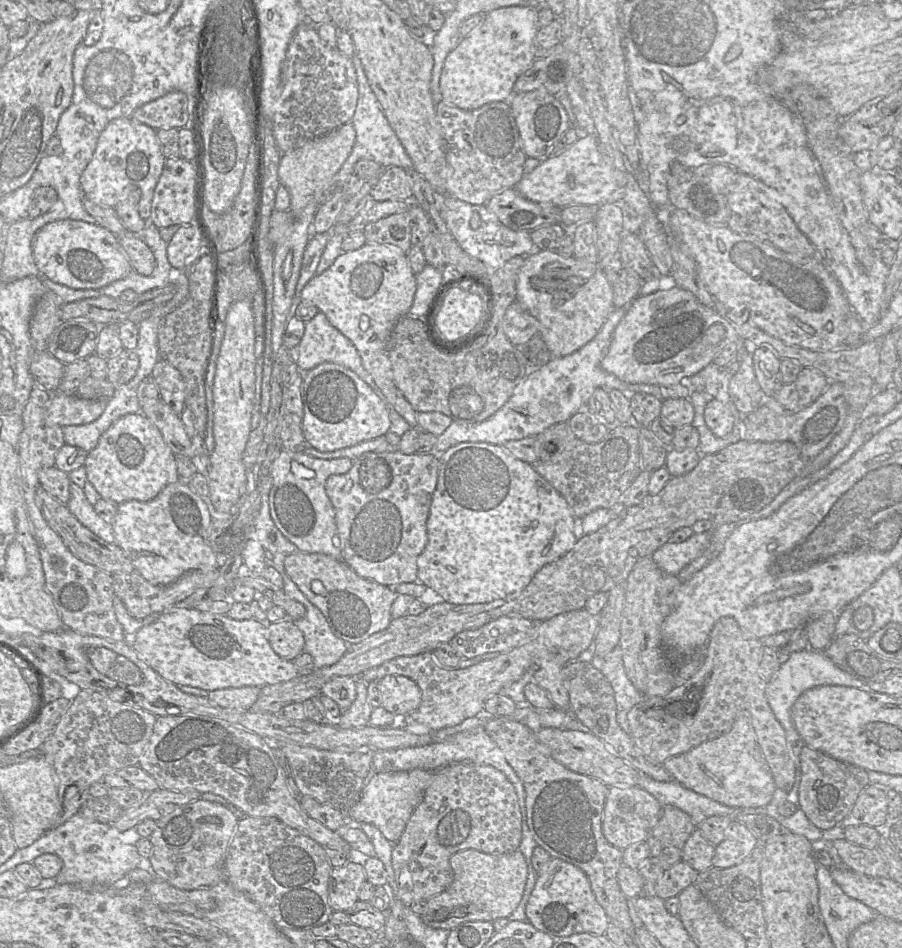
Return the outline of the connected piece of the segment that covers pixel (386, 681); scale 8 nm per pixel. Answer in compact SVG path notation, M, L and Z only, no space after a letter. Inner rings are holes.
M387 675L378 682L382 707L395 716L405 716L418 709L422 692L404 675Z

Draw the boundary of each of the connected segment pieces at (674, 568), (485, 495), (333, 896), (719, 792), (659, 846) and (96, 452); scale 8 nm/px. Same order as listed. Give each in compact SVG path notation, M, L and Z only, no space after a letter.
M711 531L694 533L685 541L666 542L651 555L659 568L677 575L689 562L699 557L710 544Z
M463 442L447 449L438 459L437 484L432 495L430 514L427 520L428 541L417 560L418 582L433 589L448 603L477 604L492 602L524 589L544 565L569 552L581 536L584 535L579 534L578 520L567 501L535 471L532 464L515 458L501 445L486 442Z
M349 861L338 868L332 867L328 881L328 899L334 911L347 912L359 901L359 891L366 874L363 865Z
M746 710L737 715L727 733L668 758L663 766L672 779L684 787L730 807L765 806L776 789L772 772L757 743L750 713Z
M664 805L657 824L645 840L650 857L658 859L665 870L681 861L685 842L695 828L686 812Z
M141 412L121 417L104 432L98 445L88 453L84 467L88 481L101 497L116 505L130 500L150 501L158 496L166 486L180 480L175 455L165 443L159 429Z

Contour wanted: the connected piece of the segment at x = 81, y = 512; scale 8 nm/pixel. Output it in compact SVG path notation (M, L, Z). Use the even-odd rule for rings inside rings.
M70 481L69 492L67 507L70 512L94 534L108 543L115 543L112 525L106 523L96 513L93 505L86 498L83 488Z

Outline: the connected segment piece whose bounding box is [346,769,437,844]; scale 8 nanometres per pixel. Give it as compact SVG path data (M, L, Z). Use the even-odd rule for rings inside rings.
M413 769L401 772L372 774L365 784L359 802L346 815L350 824L368 823L377 827L383 836L396 844L421 802L426 789L435 779L437 770Z

